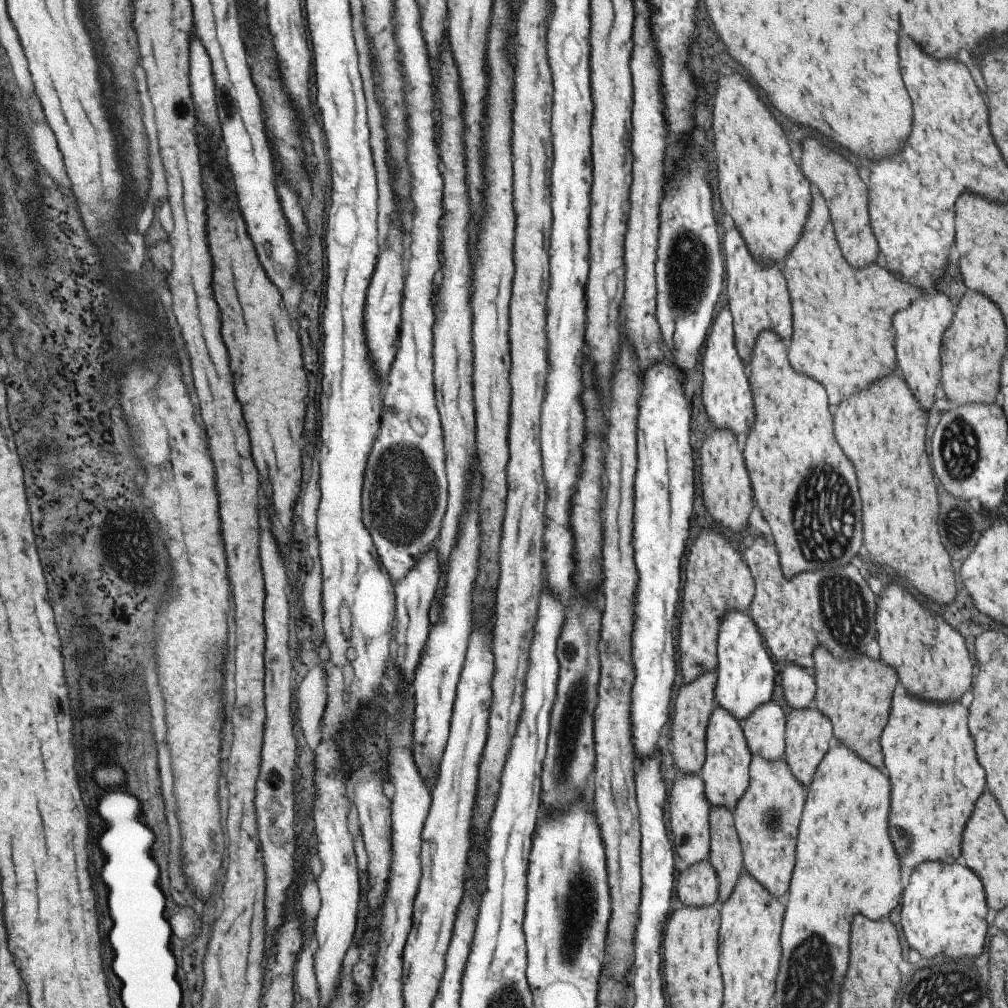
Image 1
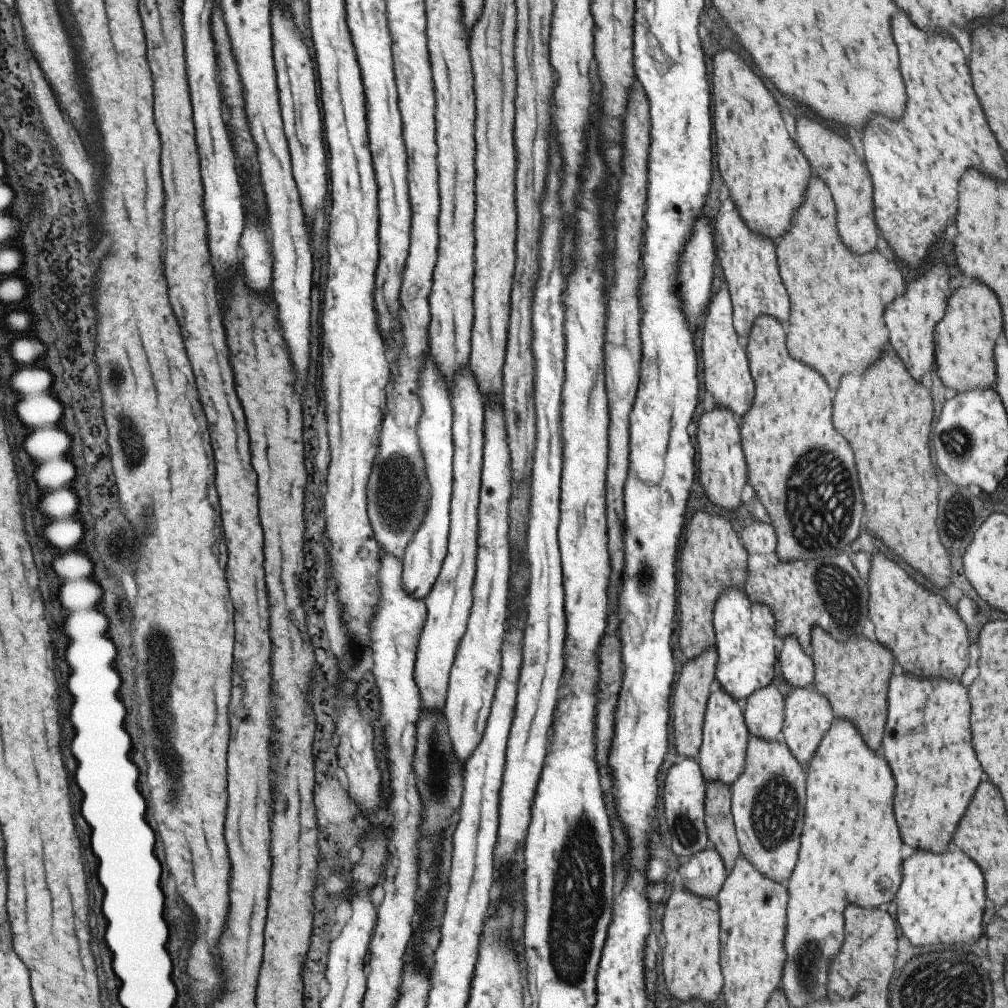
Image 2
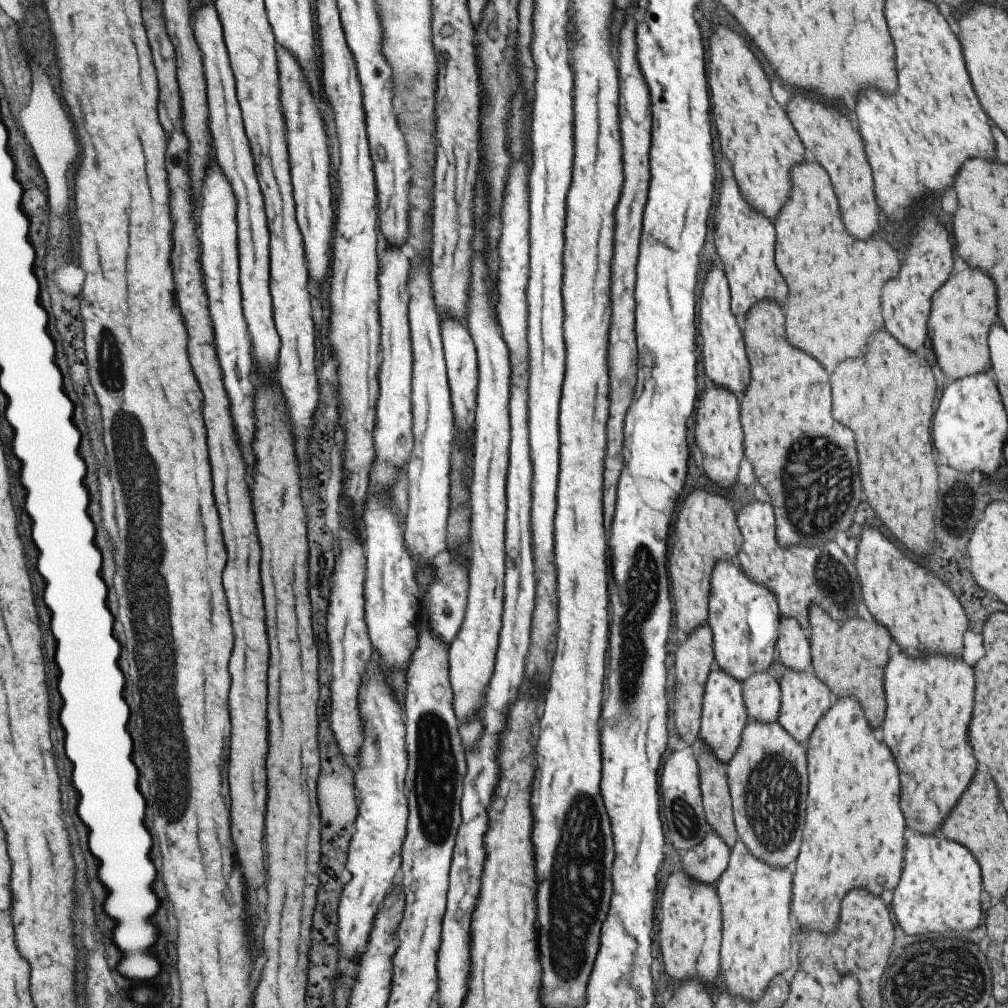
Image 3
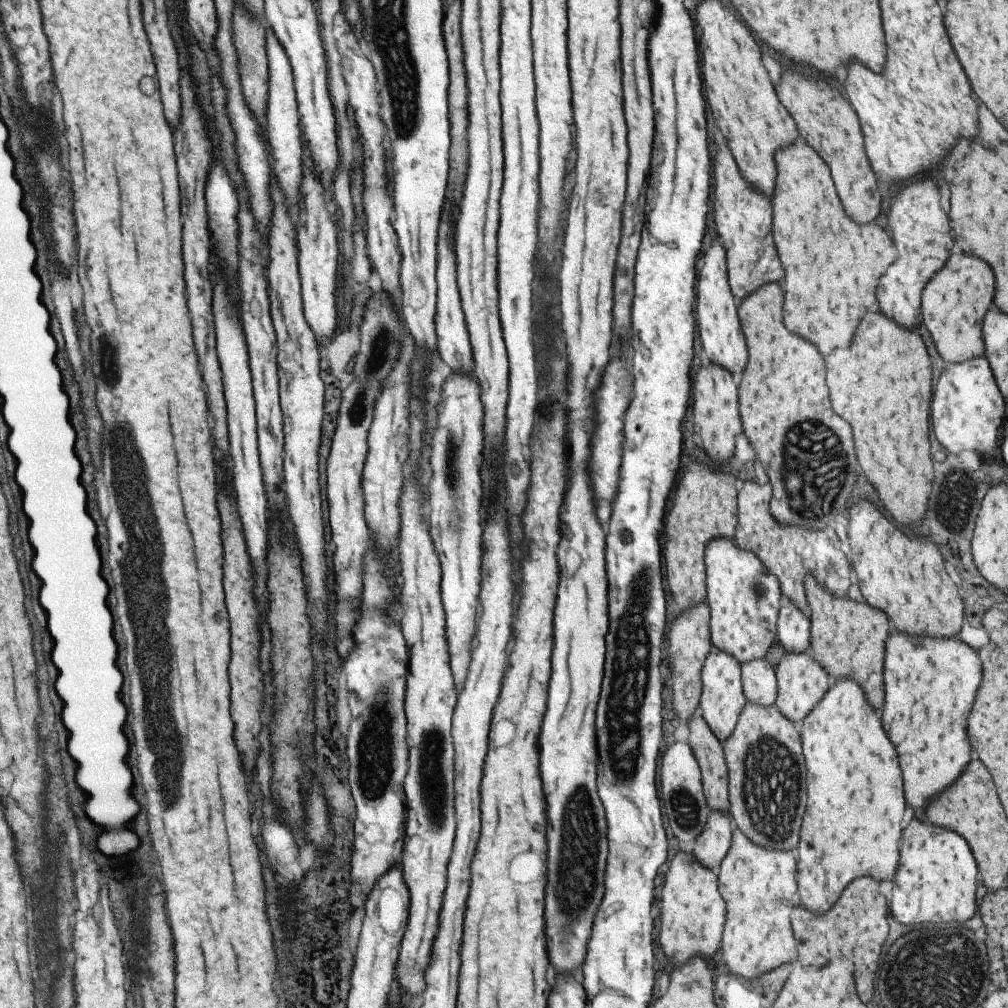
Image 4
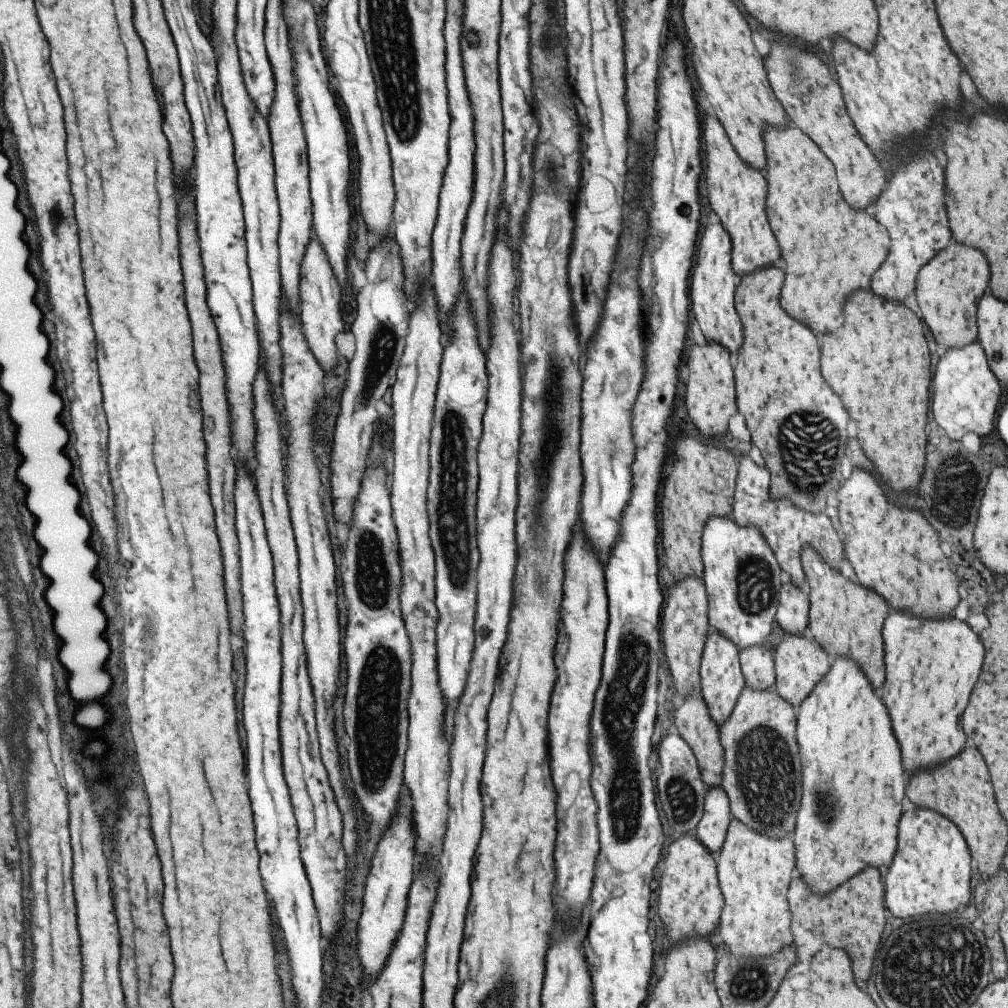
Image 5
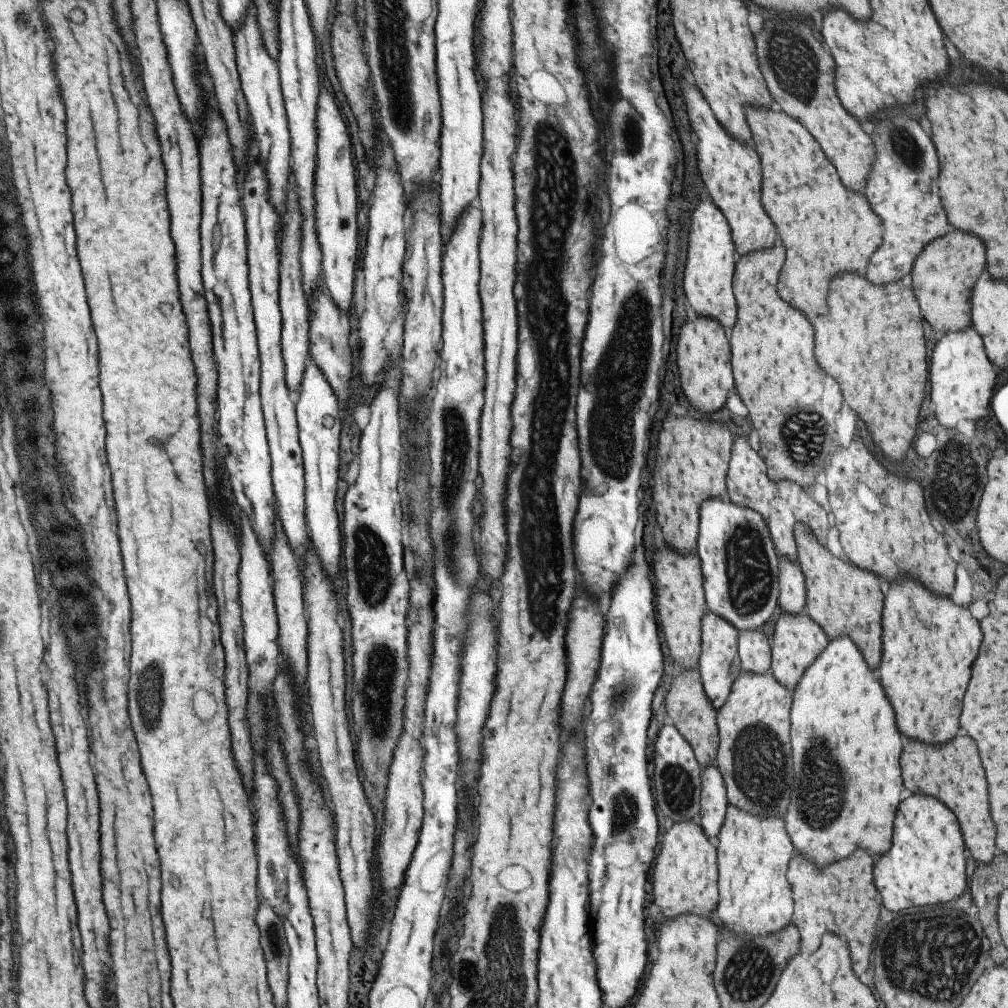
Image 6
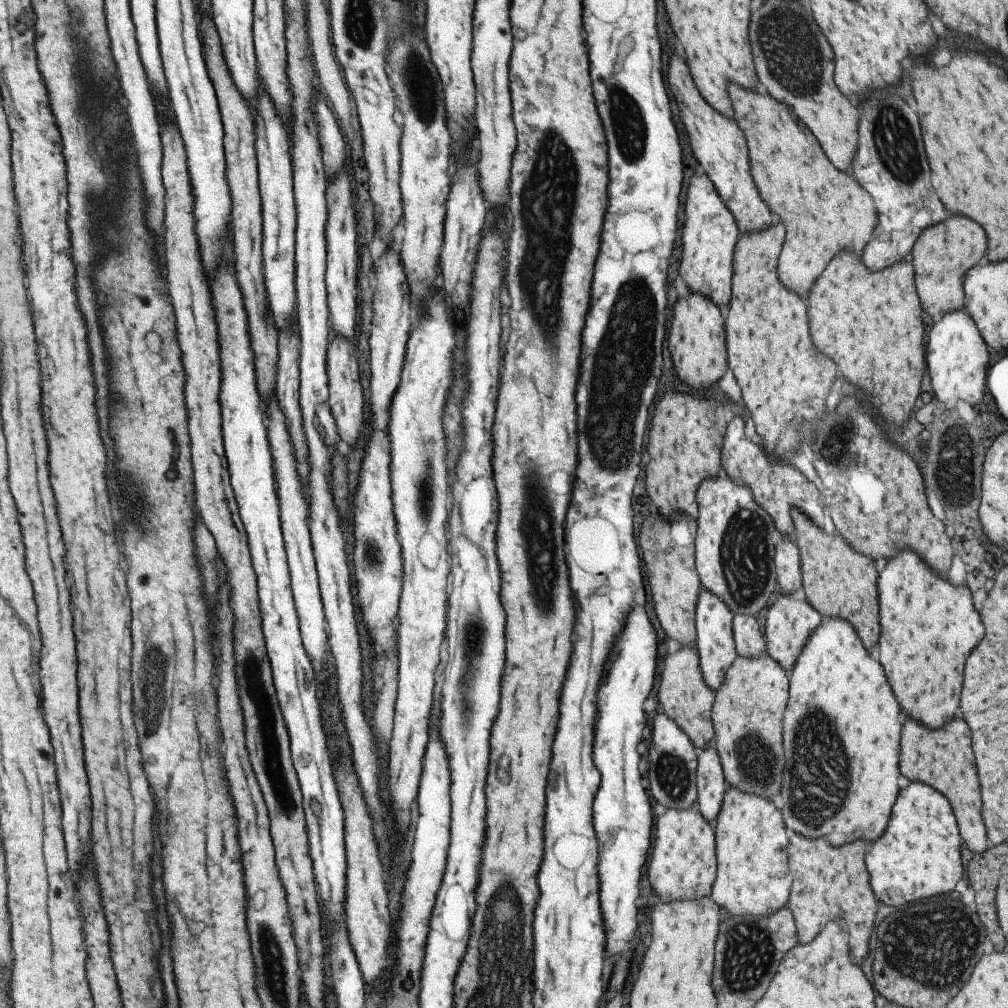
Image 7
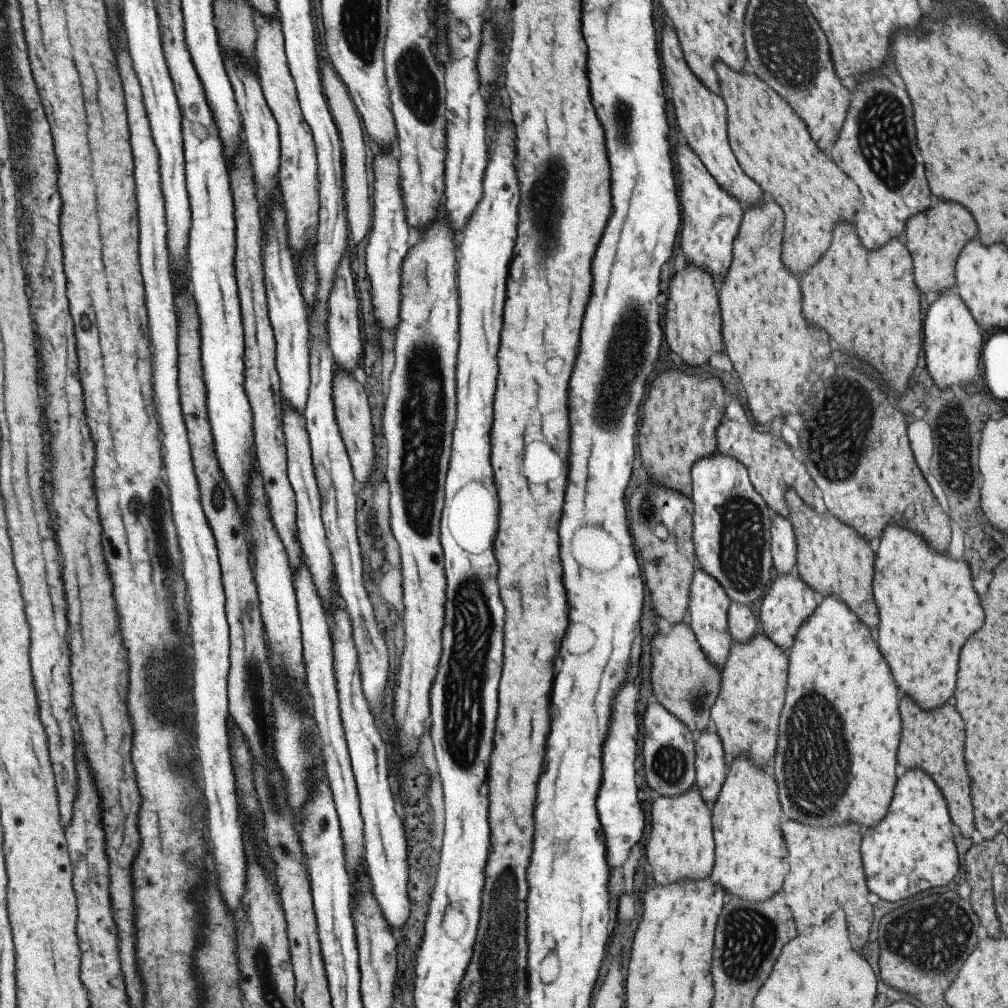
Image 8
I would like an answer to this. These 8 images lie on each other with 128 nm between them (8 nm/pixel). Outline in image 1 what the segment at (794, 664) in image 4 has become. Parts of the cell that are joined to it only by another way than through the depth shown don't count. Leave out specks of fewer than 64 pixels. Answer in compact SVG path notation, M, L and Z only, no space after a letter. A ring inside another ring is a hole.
M810 706L803 710L791 709L787 714L784 726L784 761L789 767L789 772L801 786L807 786L811 782L811 774L815 772L817 762L827 754L827 749L831 746L832 726L829 720Z

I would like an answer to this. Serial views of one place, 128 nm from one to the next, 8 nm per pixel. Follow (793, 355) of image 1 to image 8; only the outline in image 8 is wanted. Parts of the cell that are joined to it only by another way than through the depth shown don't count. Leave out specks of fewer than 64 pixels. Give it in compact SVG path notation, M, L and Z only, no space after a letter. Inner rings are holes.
M715 62L713 70L717 74L719 82L719 96L726 106L727 135L729 146L733 150L733 156L737 158L737 164L749 178L753 178L759 188L779 204L785 216L783 226L783 244L781 244L781 260L785 268L793 274L807 270L817 258L827 250L829 246L829 234L835 222L845 220L851 222L855 206L861 208L861 192L857 185L844 172L833 164L813 140L805 123L795 112L789 103L786 103L774 90L771 90L765 82L755 78L746 72L733 72L723 62Z

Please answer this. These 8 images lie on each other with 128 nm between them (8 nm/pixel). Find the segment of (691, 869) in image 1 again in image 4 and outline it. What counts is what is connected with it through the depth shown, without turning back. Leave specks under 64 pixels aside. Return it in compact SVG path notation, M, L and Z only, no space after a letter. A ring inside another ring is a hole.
M711 809L703 831L695 838L691 856L704 868L717 871L730 846L733 823L727 811Z

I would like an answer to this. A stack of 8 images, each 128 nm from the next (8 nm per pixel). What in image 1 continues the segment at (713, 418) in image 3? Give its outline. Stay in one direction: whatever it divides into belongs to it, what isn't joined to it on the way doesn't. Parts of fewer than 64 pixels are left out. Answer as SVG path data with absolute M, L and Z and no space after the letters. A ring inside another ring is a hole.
M714 428L713 433L705 437L699 448L699 478L703 488L703 504L709 516L732 533L745 530L747 518L753 507L750 477L744 465L737 438L727 428Z

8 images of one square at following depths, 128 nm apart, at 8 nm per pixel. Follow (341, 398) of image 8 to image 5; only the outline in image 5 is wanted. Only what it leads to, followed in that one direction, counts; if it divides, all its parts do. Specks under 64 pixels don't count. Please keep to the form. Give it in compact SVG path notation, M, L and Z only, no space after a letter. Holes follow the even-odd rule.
M312 235L305 246L303 258L299 262L299 304L297 304L299 323L301 331L309 346L309 352L317 358L317 364L321 366L323 372L331 372L337 364L337 350L335 350L334 336L341 334L345 324L339 313L339 293L340 286L333 276L333 270L327 262L325 250L321 248L321 242Z

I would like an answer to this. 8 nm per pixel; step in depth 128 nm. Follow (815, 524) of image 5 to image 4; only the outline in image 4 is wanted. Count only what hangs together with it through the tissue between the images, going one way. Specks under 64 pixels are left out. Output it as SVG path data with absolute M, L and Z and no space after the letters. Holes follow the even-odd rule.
M752 479L739 483L738 493L736 494L737 524L735 524L735 532L732 538L733 546L737 546L739 550L753 552L761 560L761 566L765 566L765 570L777 578L782 596L787 598L789 602L793 602L793 606L797 610L801 610L804 615L807 615L804 593L805 574L811 574L811 578L815 578L817 584L823 586L829 594L833 594L837 598L847 597L848 588L852 583L852 580L849 579L852 567L845 558L845 554L841 552L839 539L837 539L832 526L825 526L825 528L817 530L817 532L805 530L805 528L799 528L799 526L781 526L769 512L768 504L770 498L771 485L769 481L765 482L765 484L757 484Z

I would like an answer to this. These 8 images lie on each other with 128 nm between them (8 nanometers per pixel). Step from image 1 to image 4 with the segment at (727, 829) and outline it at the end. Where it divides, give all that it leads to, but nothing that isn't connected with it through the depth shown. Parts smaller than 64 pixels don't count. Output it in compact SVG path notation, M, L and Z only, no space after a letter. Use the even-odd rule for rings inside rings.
M698 712L684 724L681 737L689 745L700 770L702 794L708 809L728 812L726 764L720 742Z

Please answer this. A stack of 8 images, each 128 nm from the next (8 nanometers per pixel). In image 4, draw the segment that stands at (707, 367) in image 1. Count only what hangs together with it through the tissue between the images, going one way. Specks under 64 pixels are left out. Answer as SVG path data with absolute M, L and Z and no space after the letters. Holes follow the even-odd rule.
M713 242L705 250L705 254L701 258L701 268L696 271L694 288L696 292L694 322L698 327L699 340L707 359L727 368L729 372L741 372L745 366L745 360L747 360L747 352L745 352L743 332L741 332L736 312L737 302L729 288L723 246Z

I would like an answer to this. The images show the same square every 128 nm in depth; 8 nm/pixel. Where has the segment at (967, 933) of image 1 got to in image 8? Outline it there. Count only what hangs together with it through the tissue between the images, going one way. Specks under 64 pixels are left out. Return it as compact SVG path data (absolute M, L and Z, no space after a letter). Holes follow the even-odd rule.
M906 769L902 776L896 778L891 802L883 820L877 822L877 826L867 828L861 836L860 860L867 890L875 892L883 901L905 902L909 896L953 881L958 874L958 864L951 824L946 802L933 780L920 769Z

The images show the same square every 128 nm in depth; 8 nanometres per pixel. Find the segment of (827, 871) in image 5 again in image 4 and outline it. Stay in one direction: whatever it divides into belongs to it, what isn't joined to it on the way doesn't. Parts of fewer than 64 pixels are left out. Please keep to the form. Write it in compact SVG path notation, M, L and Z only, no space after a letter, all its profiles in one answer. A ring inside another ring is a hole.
M853 679L832 681L817 706L798 726L805 768L807 806L802 817L797 848L796 884L799 904L810 913L825 913L837 901L849 882L859 876L891 880L897 868L897 842L901 838L901 818L905 810L901 770L897 752L887 740L879 718L865 702Z

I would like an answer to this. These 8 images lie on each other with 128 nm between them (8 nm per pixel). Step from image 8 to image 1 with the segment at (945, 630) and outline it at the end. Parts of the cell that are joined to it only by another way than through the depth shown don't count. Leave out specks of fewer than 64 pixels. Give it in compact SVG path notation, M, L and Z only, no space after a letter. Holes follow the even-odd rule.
M895 686L887 726L881 734L881 754L891 780L889 838L897 858L907 868L923 860L955 862L963 824L981 794L983 770L973 754L967 732L967 710L959 702L925 702Z

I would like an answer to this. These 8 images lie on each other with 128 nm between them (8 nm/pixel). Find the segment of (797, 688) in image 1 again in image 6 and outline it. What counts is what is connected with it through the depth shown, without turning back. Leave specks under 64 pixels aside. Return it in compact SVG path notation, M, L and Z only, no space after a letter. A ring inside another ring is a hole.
M778 556L778 597L781 612L801 614L805 608L804 576L800 566L787 558Z

